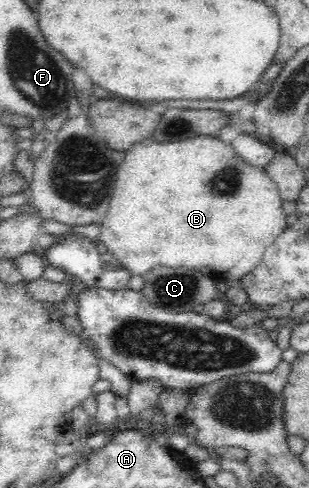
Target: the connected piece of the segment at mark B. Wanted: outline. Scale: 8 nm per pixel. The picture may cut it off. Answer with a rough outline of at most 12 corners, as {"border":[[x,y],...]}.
{"border":[[214,137],[132,144],[98,238],[131,275],[231,283],[284,231]]}

